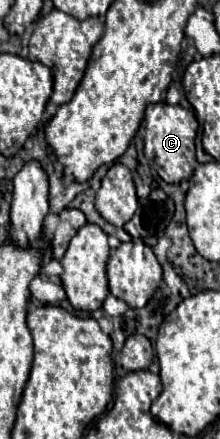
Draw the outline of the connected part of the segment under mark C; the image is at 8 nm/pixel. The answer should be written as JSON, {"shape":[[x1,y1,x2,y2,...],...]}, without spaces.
{"shape":[[156,103,148,105,141,126,145,129,144,155,153,161,153,167,166,183,180,183,190,179,194,173,196,155,194,155,194,137,198,131,198,121,190,109,180,105]]}

